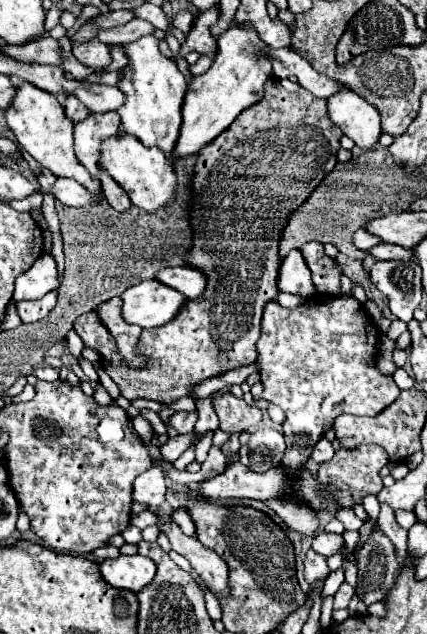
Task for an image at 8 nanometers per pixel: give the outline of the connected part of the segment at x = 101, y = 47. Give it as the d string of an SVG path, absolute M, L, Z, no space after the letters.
M92 39L90 43L74 43L72 53L82 65L86 65L86 67L90 67L94 71L106 69L110 65L110 61L112 61L108 45L100 43L98 39Z

